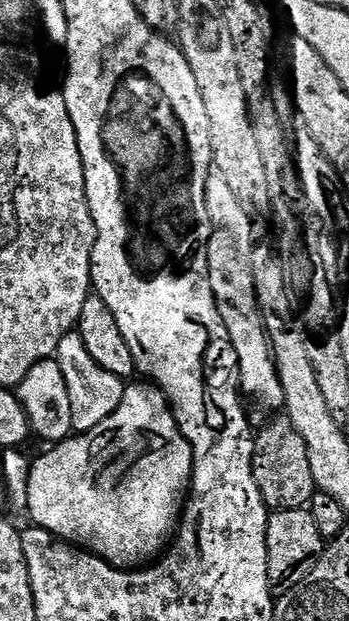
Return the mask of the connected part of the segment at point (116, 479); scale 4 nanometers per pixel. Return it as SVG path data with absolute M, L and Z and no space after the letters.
M149 382L134 383L127 383L123 387L120 406L116 406L113 414L108 418L104 418L104 422L100 422L100 426L96 426L91 432L74 434L68 440L57 441L53 446L47 447L50 449L38 461L35 459L31 463L30 477L28 478L28 504L26 508L28 516L34 519L31 521L37 527L56 534L68 544L85 548L92 555L98 556L101 560L106 560L108 563L113 564L115 568L123 570L134 570L139 566L149 565L155 558L163 555L164 549L171 543L172 537L179 527L183 511L188 503L188 493L192 487L192 477L194 475L192 446L188 442L188 438L184 438L184 434L174 417L174 412L171 410L168 401L166 401L165 394Z

